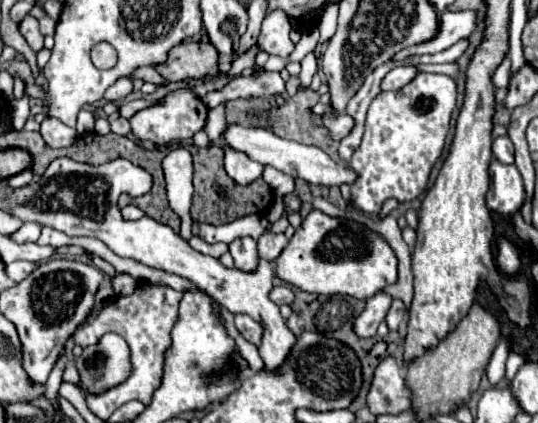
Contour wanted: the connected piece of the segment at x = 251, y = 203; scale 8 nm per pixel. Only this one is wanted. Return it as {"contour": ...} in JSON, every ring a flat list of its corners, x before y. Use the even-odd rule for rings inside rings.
{"contour":[[184,145,192,157,194,157,194,205,192,205,192,219,194,221,202,221,202,223,210,223,210,225,224,225,230,223,238,217,244,215,266,215,266,209,272,201,272,193,270,187,262,181,256,179,250,185,238,185,234,179,230,179,224,171,224,149,210,145,210,147,194,147,194,145],[218,187,226,189,226,195,218,195]]}

